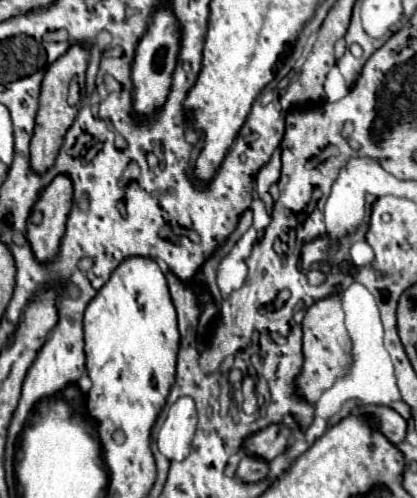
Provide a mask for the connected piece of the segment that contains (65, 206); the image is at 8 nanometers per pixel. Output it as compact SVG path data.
M59 174L51 180L49 186L45 186L39 194L39 200L35 202L33 206L33 212L27 220L27 240L31 242L31 248L37 256L39 262L49 262L57 250L59 250L59 240L65 232L65 220L67 220L67 214L73 206L73 184L71 184L71 178L67 174Z

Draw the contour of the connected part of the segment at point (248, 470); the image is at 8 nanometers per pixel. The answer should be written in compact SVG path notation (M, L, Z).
M243 456L239 466L237 466L235 476L243 482L259 482L267 476L267 472L269 472L267 462L261 462L261 460L251 458L251 456Z

